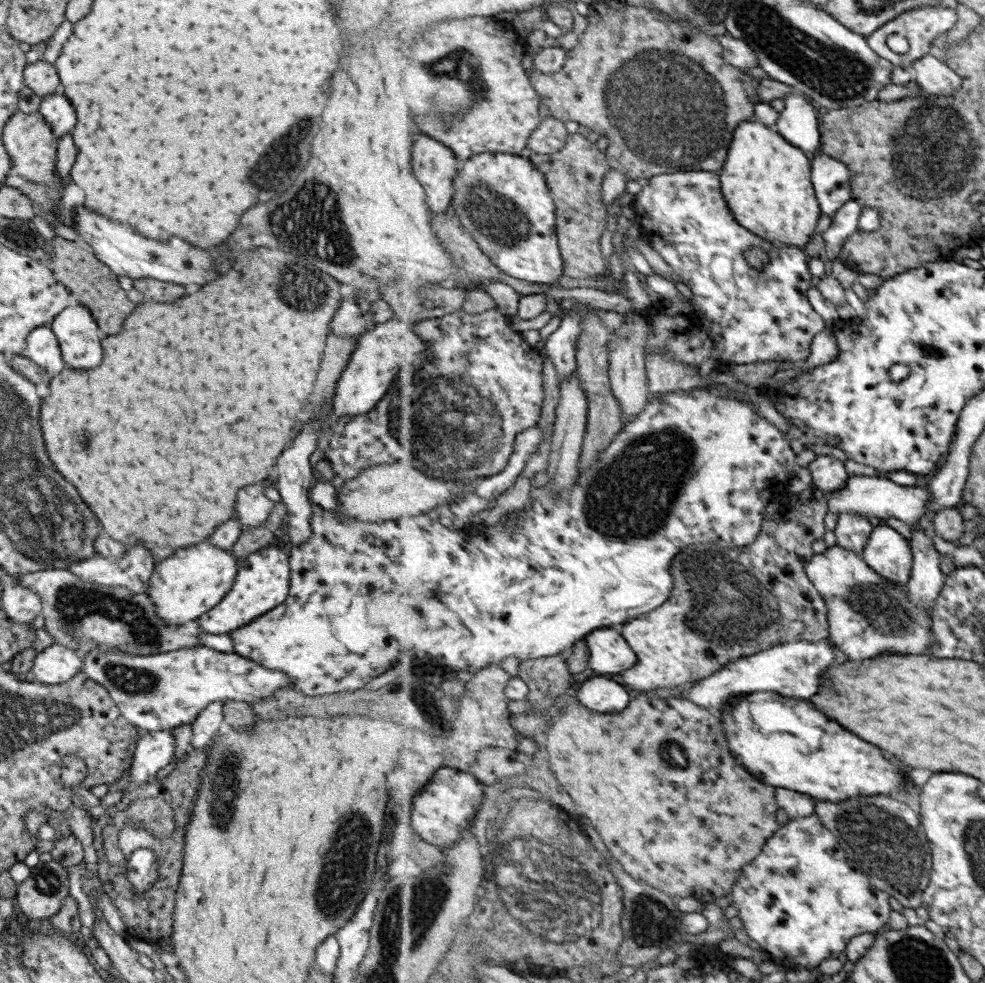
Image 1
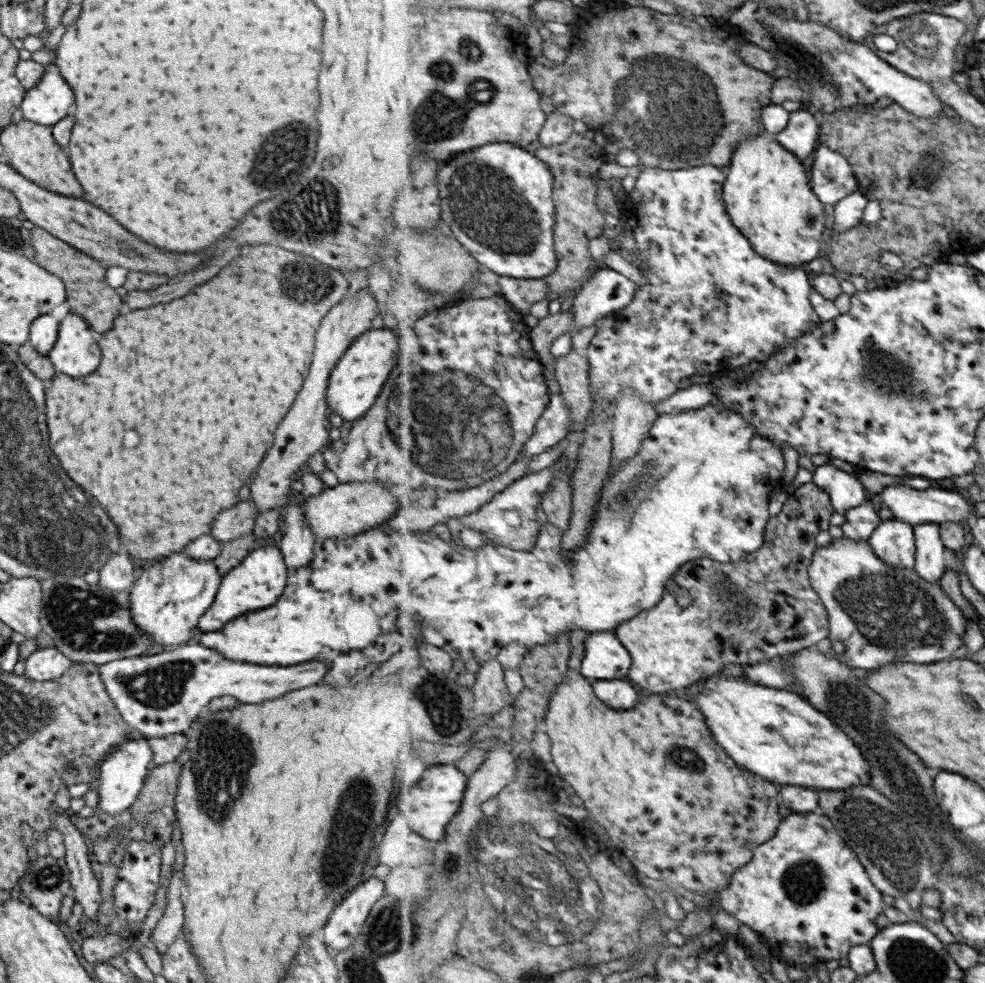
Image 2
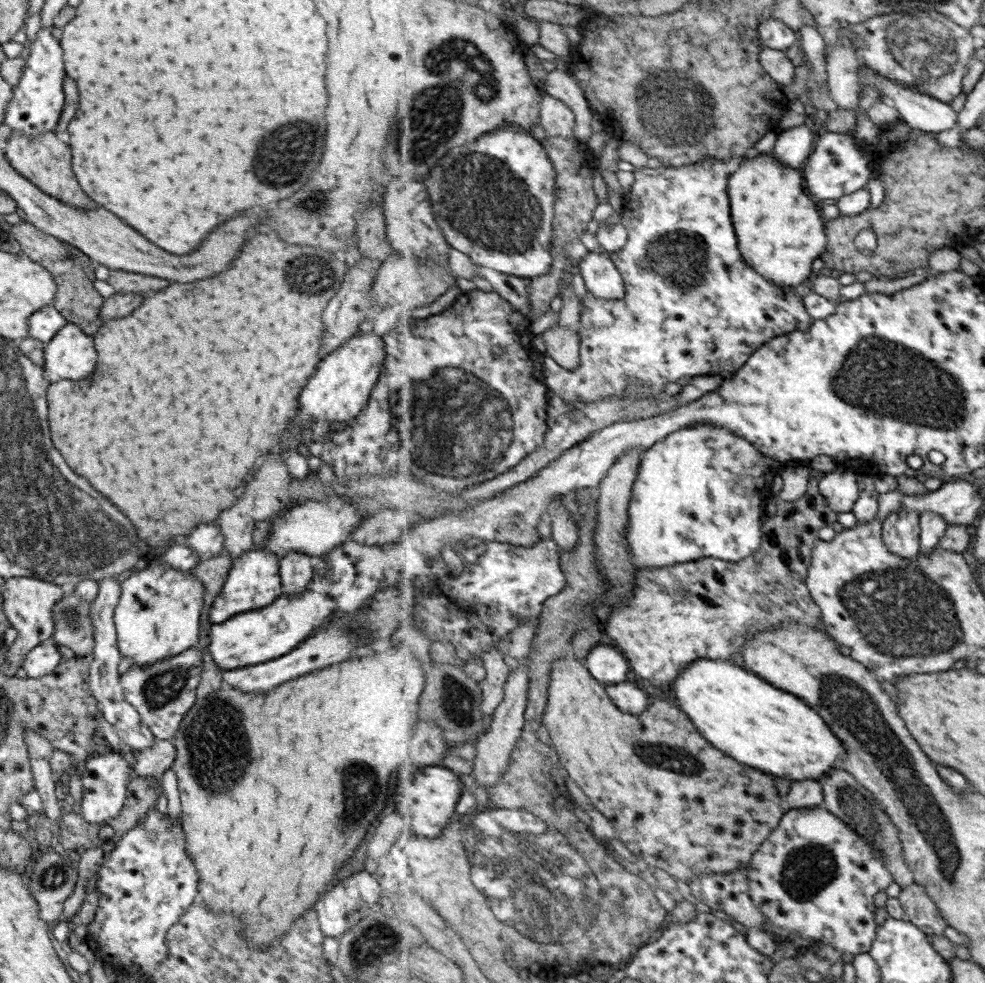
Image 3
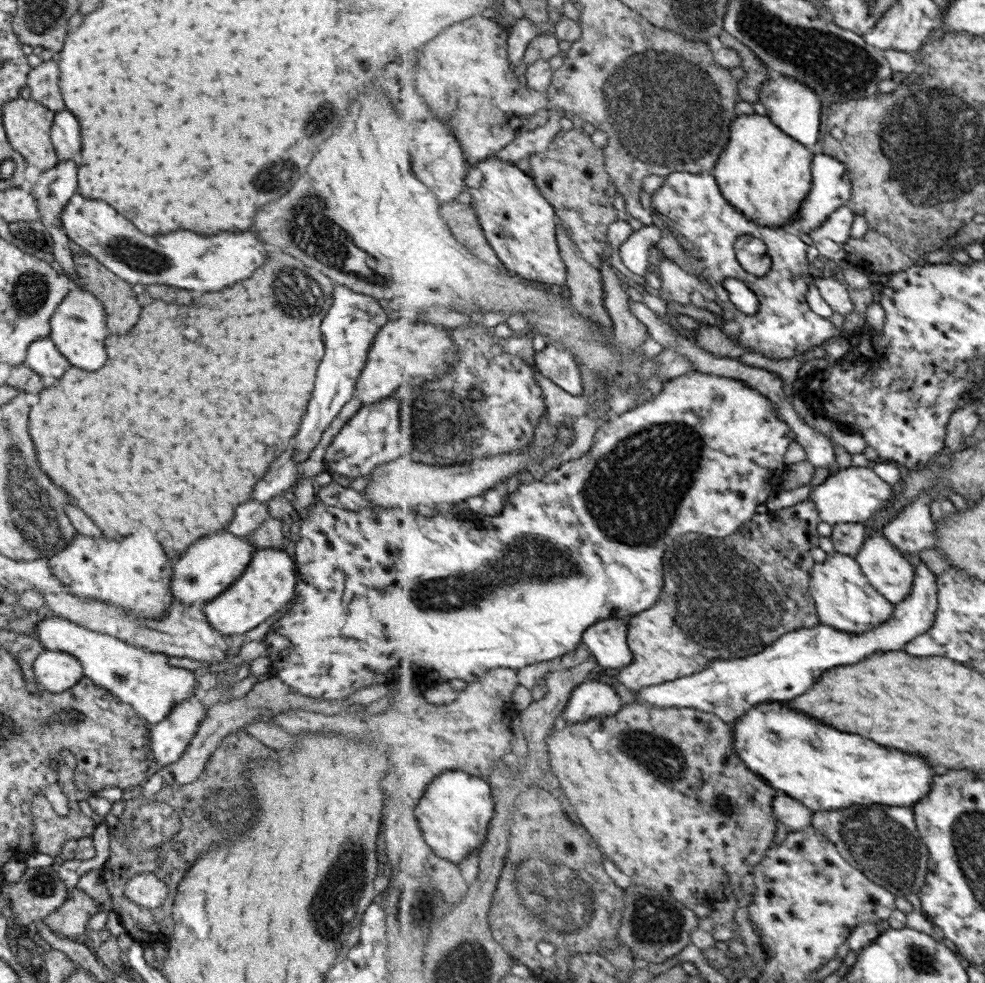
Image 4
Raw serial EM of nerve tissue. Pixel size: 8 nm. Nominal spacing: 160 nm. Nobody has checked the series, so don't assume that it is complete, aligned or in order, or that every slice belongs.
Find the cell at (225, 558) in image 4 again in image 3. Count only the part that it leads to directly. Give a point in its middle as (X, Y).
(159, 616)

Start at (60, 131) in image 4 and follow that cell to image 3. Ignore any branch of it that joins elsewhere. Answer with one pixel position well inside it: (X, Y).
(37, 102)

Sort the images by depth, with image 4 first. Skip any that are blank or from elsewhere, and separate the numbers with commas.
4, 1, 2, 3

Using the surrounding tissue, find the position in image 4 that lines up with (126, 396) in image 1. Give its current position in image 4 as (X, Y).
(126, 396)

